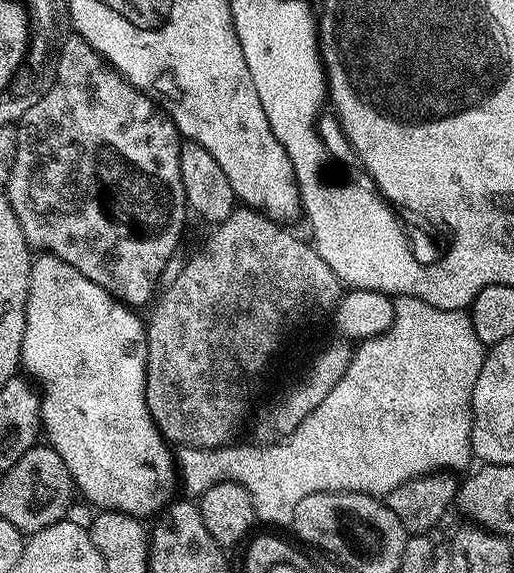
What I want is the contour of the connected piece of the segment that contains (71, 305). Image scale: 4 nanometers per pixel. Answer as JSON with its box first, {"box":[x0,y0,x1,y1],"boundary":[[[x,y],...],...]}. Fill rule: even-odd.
{"box":[20,252,176,519],"boundary":[[[39,252],[30,262],[26,322],[24,323],[20,365],[24,373],[26,369],[25,376],[33,379],[40,390],[45,440],[50,448],[58,452],[60,459],[64,459],[64,467],[68,467],[70,478],[74,480],[77,492],[81,496],[83,493],[92,504],[98,505],[94,507],[99,510],[115,509],[139,519],[147,519],[146,517],[153,518],[155,515],[161,514],[162,510],[171,504],[172,498],[175,496],[173,493],[174,485],[176,489],[176,457],[146,406],[146,325],[143,318],[141,321],[134,313],[137,312],[131,306],[122,304],[107,289],[92,283],[92,279],[80,275],[80,271],[76,271],[76,267],[72,267],[72,263],[64,263],[64,259],[60,259],[55,253]]]}

